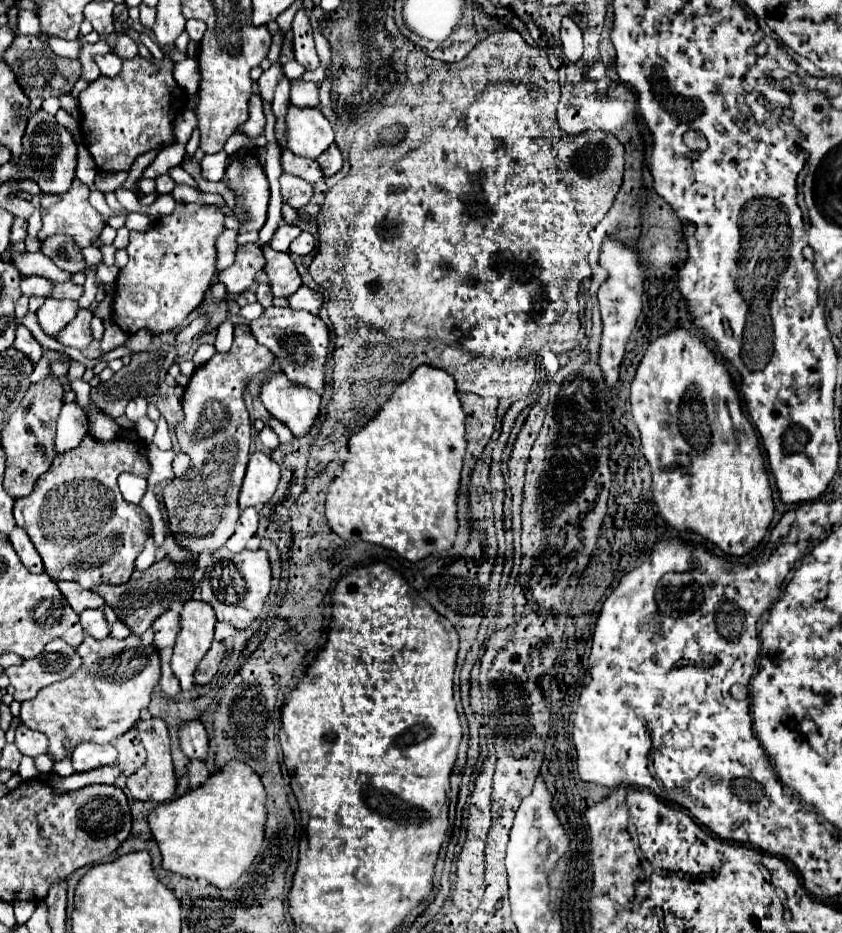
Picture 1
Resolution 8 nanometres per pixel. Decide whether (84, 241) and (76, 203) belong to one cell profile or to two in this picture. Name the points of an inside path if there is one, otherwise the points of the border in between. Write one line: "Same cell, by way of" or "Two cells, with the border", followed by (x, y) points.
Same cell, by way of (79, 222)

